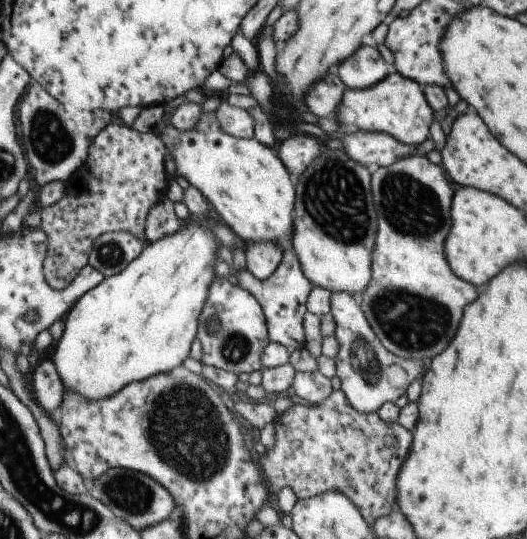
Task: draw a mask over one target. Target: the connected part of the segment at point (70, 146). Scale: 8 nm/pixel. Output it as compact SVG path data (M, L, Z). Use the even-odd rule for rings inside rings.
M36 82L27 85L17 107L16 116L20 124L19 144L37 190L52 180L54 182L68 180L86 160L92 138L114 119L114 114L106 110L81 112L65 107Z

